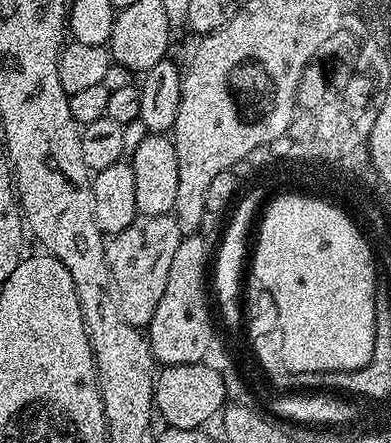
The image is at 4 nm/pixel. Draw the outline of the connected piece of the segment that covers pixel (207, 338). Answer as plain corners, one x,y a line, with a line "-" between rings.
188,233
172,257
164,295
146,328
150,351
161,366
203,362
214,345
214,323
208,305
208,274
213,255
213,244
202,233

